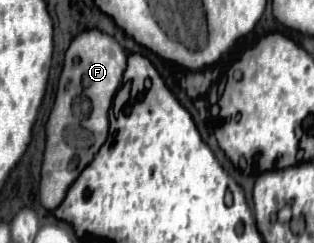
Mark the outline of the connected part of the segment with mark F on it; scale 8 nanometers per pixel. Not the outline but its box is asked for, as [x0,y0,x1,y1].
[39,28,127,210]

